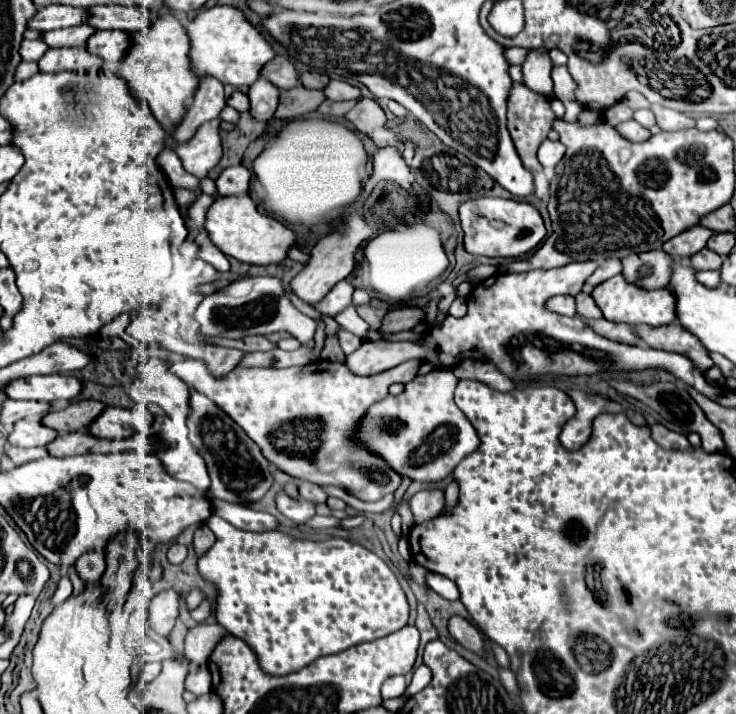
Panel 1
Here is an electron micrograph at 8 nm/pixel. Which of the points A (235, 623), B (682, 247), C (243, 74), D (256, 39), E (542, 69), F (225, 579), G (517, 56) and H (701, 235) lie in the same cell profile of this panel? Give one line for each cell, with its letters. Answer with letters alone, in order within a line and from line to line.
A F
B H
C D
E
G

